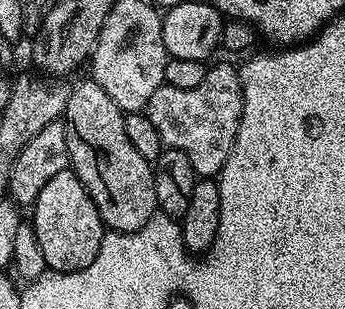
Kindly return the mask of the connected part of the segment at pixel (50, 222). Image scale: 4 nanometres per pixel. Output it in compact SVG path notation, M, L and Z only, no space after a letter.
M66 167L51 175L43 188L36 190L35 196L37 202L33 205L31 224L39 243L39 251L43 251L46 270L78 273L81 269L86 269L95 255L99 255L99 247L107 230L83 183L75 176L72 168Z

